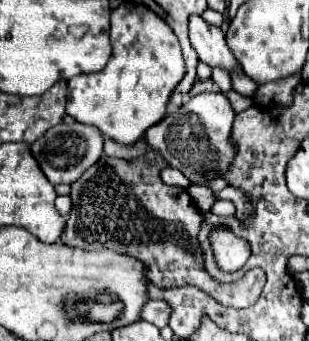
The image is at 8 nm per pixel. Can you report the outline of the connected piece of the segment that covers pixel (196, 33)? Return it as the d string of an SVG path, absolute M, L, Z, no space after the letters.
M191 16L189 38L191 38L191 46L199 54L199 60L205 62L207 66L211 66L211 68L219 66L227 72L233 72L239 68L235 56L227 48L227 42L225 42L221 28L209 26L199 16Z

